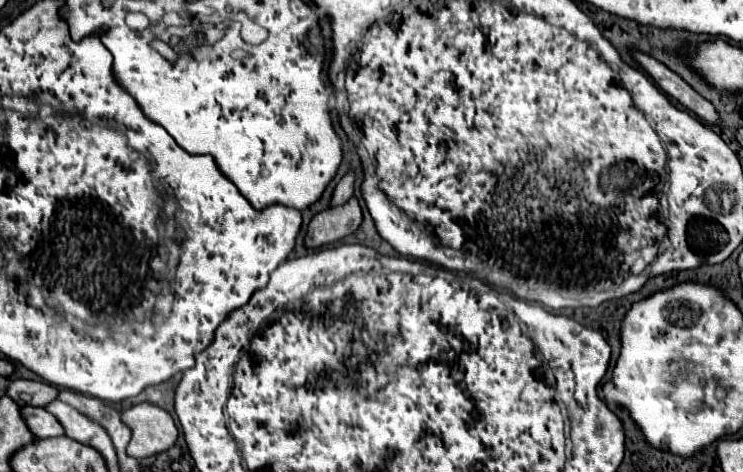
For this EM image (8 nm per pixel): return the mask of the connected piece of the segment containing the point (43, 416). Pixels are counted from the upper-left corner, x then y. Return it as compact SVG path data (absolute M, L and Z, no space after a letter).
M22 406L20 414L36 438L52 438L52 436L64 434L64 428L60 426L60 422L56 422L56 418L52 418L52 414L48 414L44 408Z

